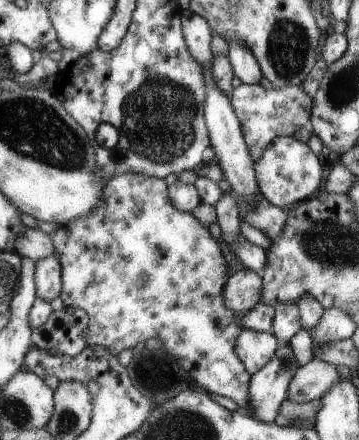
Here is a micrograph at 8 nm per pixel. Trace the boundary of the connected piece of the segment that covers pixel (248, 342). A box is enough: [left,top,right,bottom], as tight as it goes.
[234,327,279,376]

